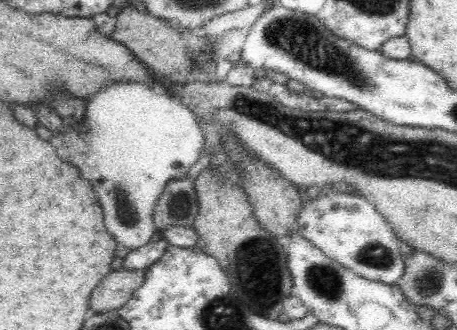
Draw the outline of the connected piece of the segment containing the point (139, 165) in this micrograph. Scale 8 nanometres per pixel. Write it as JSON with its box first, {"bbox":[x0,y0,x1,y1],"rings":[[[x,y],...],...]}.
{"bbox":[55,85,203,251],"rings":[[[121,85],[99,91],[95,99],[89,101],[87,119],[83,123],[63,129],[55,135],[63,141],[67,159],[81,170],[81,174],[91,182],[93,190],[103,206],[106,228],[127,251],[145,247],[158,237],[154,224],[154,207],[157,198],[164,192],[165,186],[172,181],[185,180],[185,171],[197,161],[203,147],[203,133],[195,123],[194,113],[185,104],[169,99],[163,93],[155,93],[145,85]]]}

